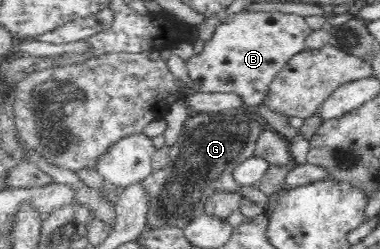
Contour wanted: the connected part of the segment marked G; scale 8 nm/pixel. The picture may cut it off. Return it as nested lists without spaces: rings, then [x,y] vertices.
[[[245,106],[239,109],[230,109],[221,113],[190,114],[184,121],[177,142],[170,148],[169,163],[161,169],[154,170],[140,181],[141,188],[145,190],[146,227],[161,227],[162,224],[169,226],[187,224],[191,218],[204,214],[203,203],[213,193],[221,191],[238,191],[232,173],[239,162],[253,156],[255,140],[261,131],[268,128],[268,123],[261,114],[243,113]]]

